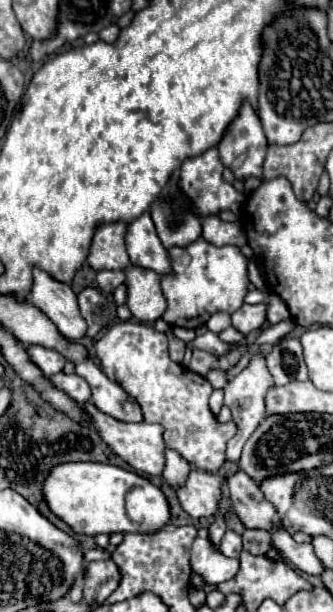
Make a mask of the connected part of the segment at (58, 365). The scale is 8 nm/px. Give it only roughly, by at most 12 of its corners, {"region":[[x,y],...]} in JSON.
{"region":[[40,345],[26,347],[32,361],[46,373],[64,369],[66,357]]}

